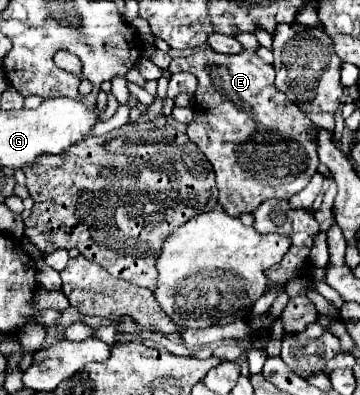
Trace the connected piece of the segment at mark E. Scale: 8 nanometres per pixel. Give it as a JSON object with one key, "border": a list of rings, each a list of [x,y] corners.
{"border":[[[200,48],[194,54],[190,54],[188,58],[174,58],[170,62],[168,70],[172,74],[176,74],[176,72],[190,72],[190,74],[194,74],[198,78],[198,88],[194,92],[194,120],[192,120],[192,124],[188,124],[188,132],[186,134],[204,152],[208,162],[214,166],[216,184],[218,184],[218,202],[220,202],[220,206],[224,208],[226,214],[238,218],[244,212],[254,212],[254,208],[258,208],[258,204],[262,204],[266,200],[272,200],[272,198],[290,200],[296,192],[306,188],[306,184],[316,174],[316,168],[320,164],[318,162],[318,146],[316,146],[318,144],[318,126],[310,118],[306,118],[306,114],[294,102],[286,100],[286,96],[280,90],[276,90],[276,86],[274,86],[274,66],[272,64],[266,64],[264,60],[260,60],[256,54],[252,54],[248,50],[242,50],[240,54],[228,56],[228,54],[218,54],[212,48]]]}

